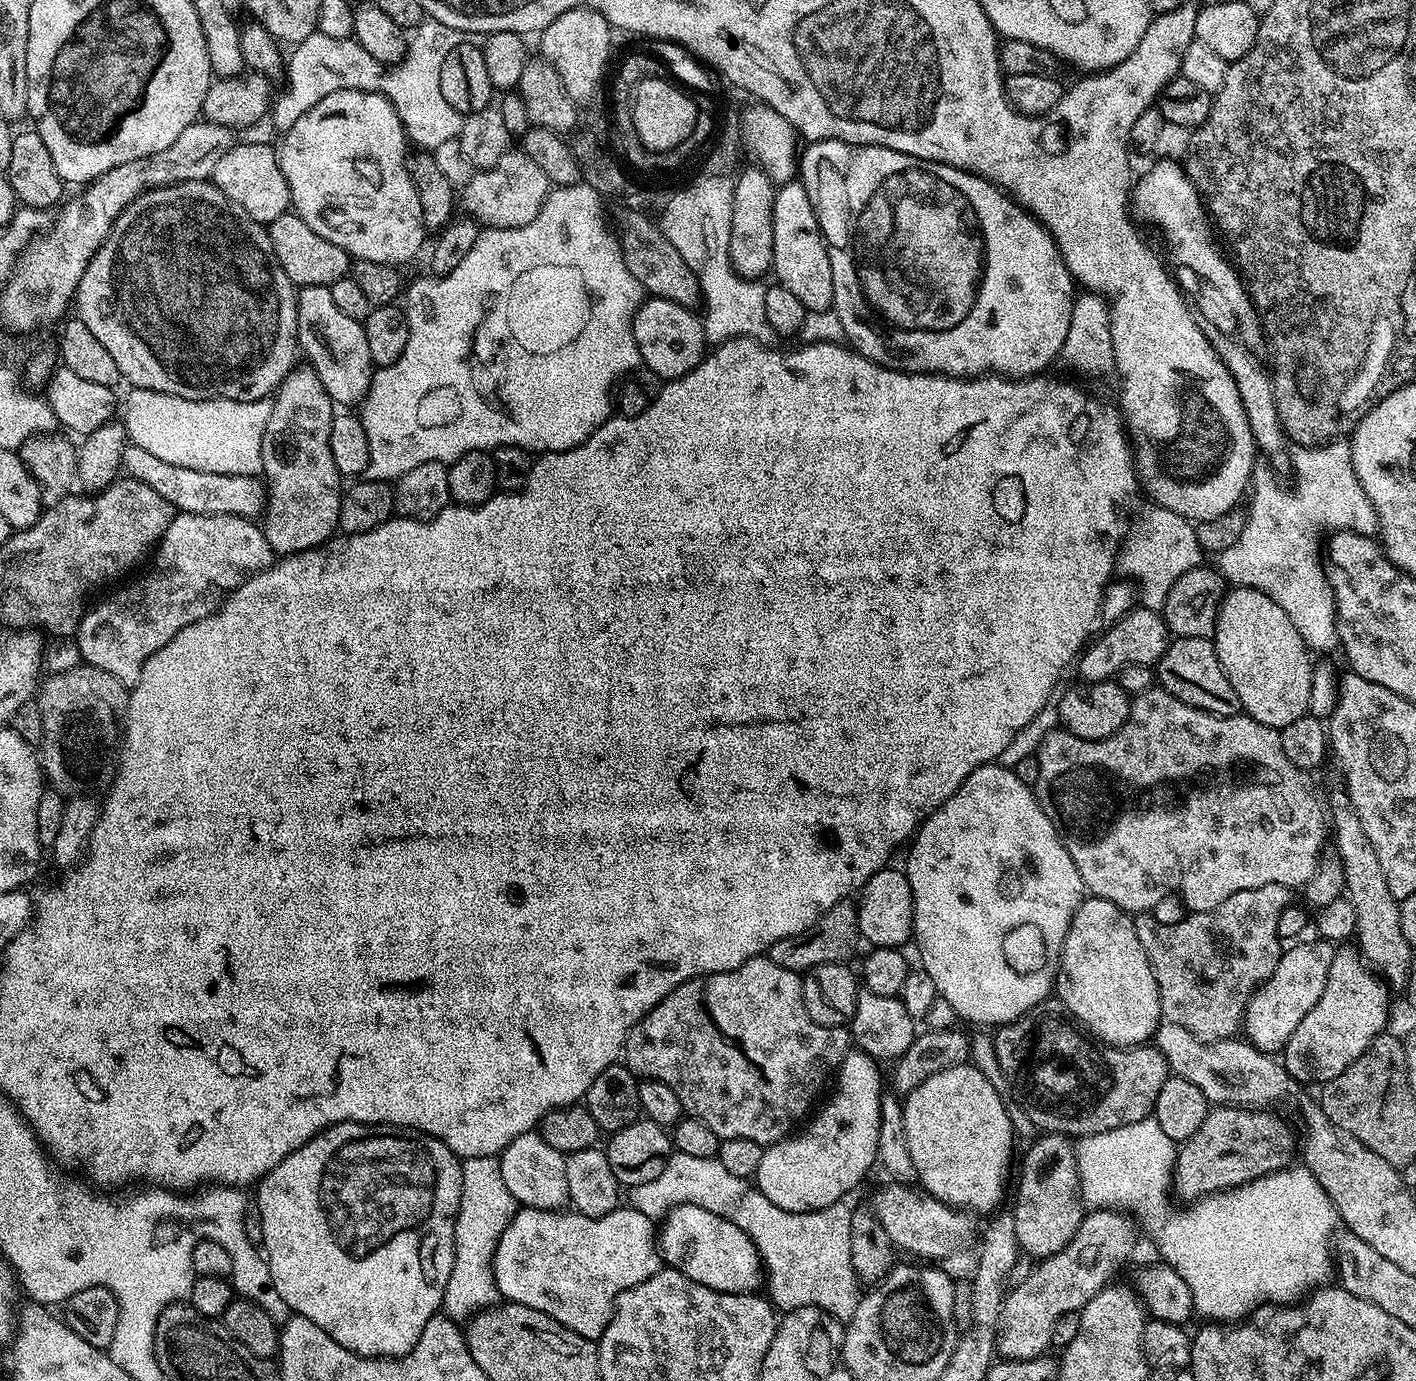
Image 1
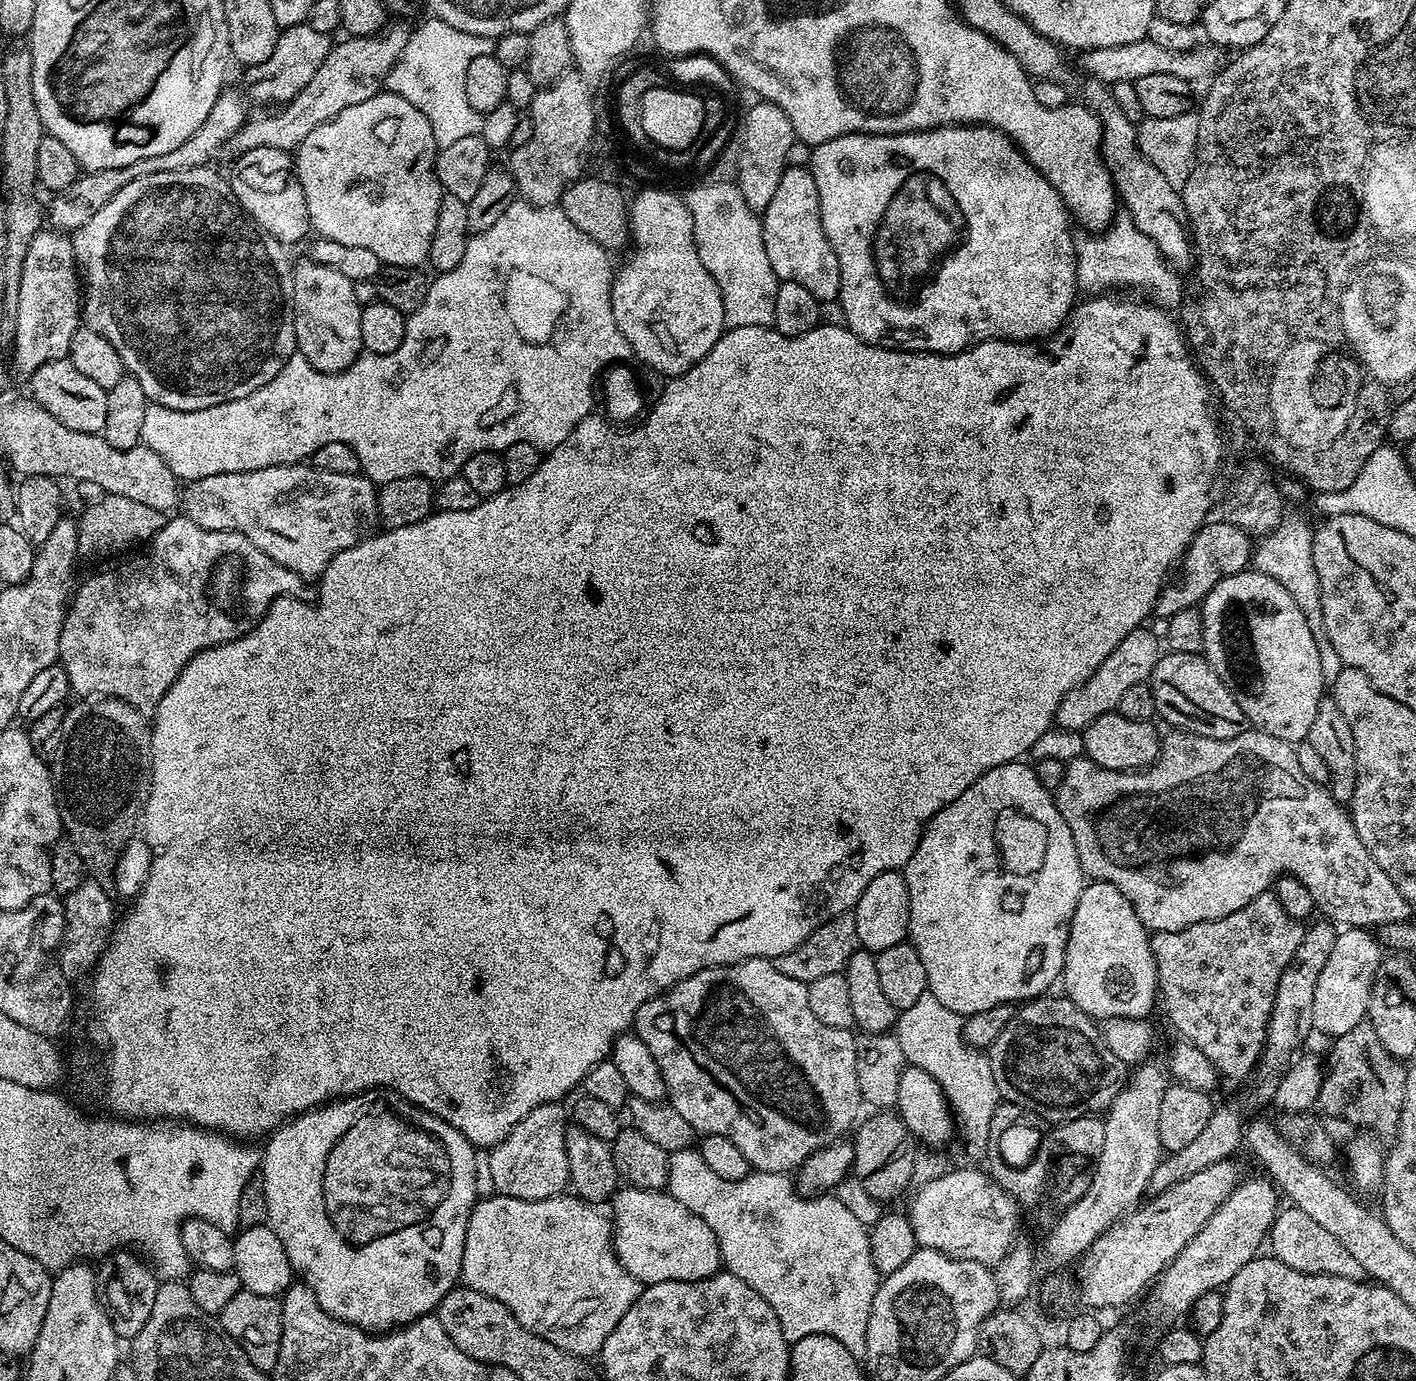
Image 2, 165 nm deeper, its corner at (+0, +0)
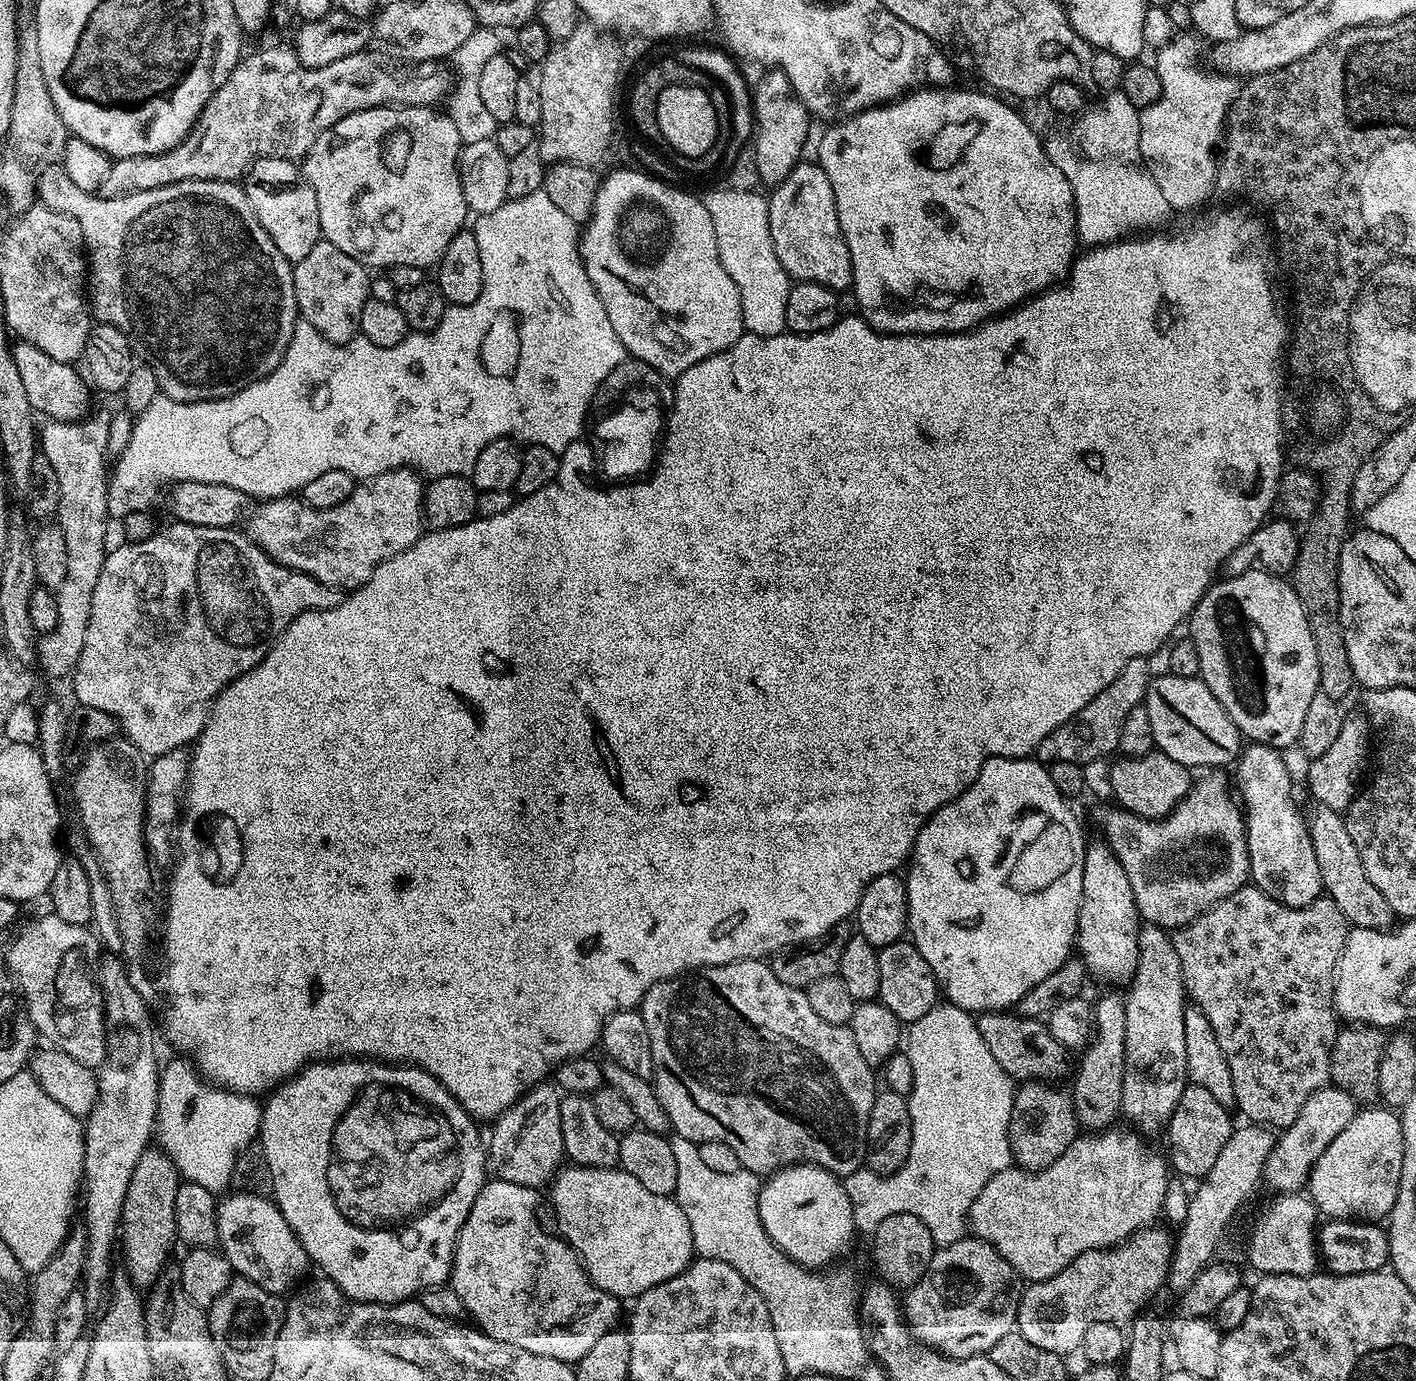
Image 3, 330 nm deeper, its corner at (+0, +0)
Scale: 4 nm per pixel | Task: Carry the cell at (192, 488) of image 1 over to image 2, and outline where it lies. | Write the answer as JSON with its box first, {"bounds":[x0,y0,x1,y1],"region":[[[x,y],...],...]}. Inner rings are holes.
{"bounds":[182,462,377,578],"region":[[[301,462],[234,474],[214,474],[185,483],[182,488],[182,509],[183,515],[190,522],[206,530],[242,534],[250,538],[258,550],[274,558],[274,562],[294,570],[299,576],[318,578],[339,552],[350,550],[377,527],[377,491],[377,485],[363,474],[330,474],[330,470],[314,468],[311,463]]]}

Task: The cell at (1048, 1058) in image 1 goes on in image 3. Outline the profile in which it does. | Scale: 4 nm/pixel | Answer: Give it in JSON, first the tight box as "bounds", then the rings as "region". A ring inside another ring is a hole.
{"bounds":[976,1011,1069,1082],"region":[[[1011,1011],[986,1012],[976,1016],[976,1025],[990,1046],[990,1054],[998,1061],[998,1066],[1006,1070],[1016,1082],[1060,1082],[1064,1075],[1069,1075],[1069,1049],[1063,1048],[1050,1034],[1047,1023],[1043,1019],[1029,1020],[1027,1016],[1013,1014]]]}

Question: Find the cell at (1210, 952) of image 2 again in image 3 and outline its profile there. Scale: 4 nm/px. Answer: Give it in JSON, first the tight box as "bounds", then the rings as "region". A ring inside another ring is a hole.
{"bounds":[1172,886,1350,1130],"region":[[[1245,886],[1239,888],[1234,894],[1230,894],[1222,902],[1215,904],[1209,912],[1204,912],[1191,924],[1175,929],[1172,941],[1174,950],[1178,952],[1178,962],[1182,966],[1182,978],[1184,979],[1184,991],[1187,999],[1195,1007],[1206,1014],[1210,1026],[1214,1026],[1214,1034],[1218,1038],[1218,1046],[1226,1053],[1226,1062],[1230,1066],[1230,1078],[1234,1078],[1234,1094],[1236,1095],[1235,1107],[1245,1117],[1245,1121],[1267,1126],[1272,1130],[1283,1130],[1298,1118],[1298,1110],[1314,1094],[1314,1090],[1325,1087],[1330,1080],[1330,1054],[1336,1041],[1338,1031],[1338,1017],[1332,1003],[1332,989],[1336,982],[1336,966],[1340,962],[1340,955],[1344,949],[1344,943],[1348,937],[1350,925],[1344,919],[1342,910],[1334,901],[1321,898],[1313,904],[1307,904],[1305,908],[1291,908],[1285,904],[1279,904],[1274,898],[1270,898],[1261,888]]]}

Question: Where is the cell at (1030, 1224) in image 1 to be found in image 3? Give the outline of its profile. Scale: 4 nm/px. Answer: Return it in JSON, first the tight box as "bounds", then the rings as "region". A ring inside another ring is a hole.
{"bounds":[1070,990,1126,1133],"region":[[[1108,990],[1092,1004],[1092,1039],[1079,1053],[1080,1065],[1075,1065],[1076,1081],[1070,1087],[1076,1123],[1089,1133],[1103,1132],[1117,1123],[1121,1115],[1122,1082],[1126,1066],[1126,1006],[1125,997],[1116,990]]]}

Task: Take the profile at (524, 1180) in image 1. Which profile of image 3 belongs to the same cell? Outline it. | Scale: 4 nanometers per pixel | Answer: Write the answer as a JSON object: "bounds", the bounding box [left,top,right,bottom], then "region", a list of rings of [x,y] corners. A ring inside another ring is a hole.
{"bounds":[488,1082,564,1189],"region":[[[541,1082],[524,1093],[496,1118],[493,1130],[488,1137],[488,1156],[498,1164],[495,1175],[504,1181],[514,1182],[516,1185],[526,1185],[527,1188],[539,1189],[553,1179],[564,1158],[564,1143],[561,1128],[561,1093],[555,1085]]]}

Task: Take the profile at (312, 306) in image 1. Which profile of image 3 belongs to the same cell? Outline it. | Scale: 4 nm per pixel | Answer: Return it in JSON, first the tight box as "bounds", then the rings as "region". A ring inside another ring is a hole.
{"bounds":[292,238,370,344],"region":[[[321,238],[306,258],[295,261],[292,277],[299,319],[310,322],[310,326],[314,326],[314,330],[318,330],[318,334],[331,344],[344,344],[357,339],[362,306],[370,299],[369,269],[350,258],[350,254],[342,254],[342,250],[329,240]]]}

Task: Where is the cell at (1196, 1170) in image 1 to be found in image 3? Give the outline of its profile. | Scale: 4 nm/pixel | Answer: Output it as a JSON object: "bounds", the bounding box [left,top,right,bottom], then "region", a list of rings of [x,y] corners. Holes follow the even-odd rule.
{"bounds":[1015,1227,1174,1357],"region":[[[1156,1227],[1140,1229],[1115,1248],[1099,1248],[1080,1254],[1078,1258],[1074,1258],[1074,1262],[1070,1262],[1070,1266],[1066,1266],[1066,1270],[1058,1270],[1054,1278],[1029,1283],[1020,1293],[1015,1331],[1020,1332],[1022,1338],[1026,1338],[1026,1342],[1030,1342],[1031,1345],[1067,1357],[1068,1352],[1075,1353],[1079,1349],[1082,1334],[1086,1334],[1086,1326],[1094,1322],[1131,1325],[1133,1318],[1149,1307],[1148,1299],[1160,1287],[1165,1287],[1168,1278],[1174,1240],[1171,1235],[1167,1236],[1162,1229]]]}

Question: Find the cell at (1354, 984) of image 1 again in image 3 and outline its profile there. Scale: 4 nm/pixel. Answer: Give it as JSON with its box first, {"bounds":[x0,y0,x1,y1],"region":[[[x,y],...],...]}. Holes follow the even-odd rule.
{"bounds":[1166,1122,1274,1294],"region":[[[1251,1122],[1233,1127],[1226,1146],[1214,1161],[1214,1166],[1206,1175],[1199,1177],[1196,1197],[1188,1204],[1184,1212],[1184,1225],[1180,1233],[1175,1233],[1172,1260],[1166,1281],[1167,1287],[1173,1288],[1176,1294],[1187,1292],[1190,1282],[1202,1274],[1202,1270],[1213,1263],[1216,1247],[1228,1228],[1228,1223],[1243,1204],[1244,1199],[1261,1183],[1264,1174],[1264,1163],[1270,1154],[1274,1136],[1267,1127]]]}

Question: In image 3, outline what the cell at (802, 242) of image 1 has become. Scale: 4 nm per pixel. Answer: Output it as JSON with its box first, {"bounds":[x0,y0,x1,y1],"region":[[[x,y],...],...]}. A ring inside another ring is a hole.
{"bounds":[767,163,852,294],"region":[[[799,163],[794,170],[790,170],[790,174],[782,183],[775,185],[771,189],[772,196],[767,197],[768,202],[768,217],[770,218],[770,238],[774,242],[774,254],[778,254],[778,262],[782,262],[782,266],[788,272],[789,277],[793,281],[799,282],[805,280],[806,282],[814,282],[821,284],[827,288],[831,288],[837,294],[847,293],[852,286],[852,263],[850,262],[850,250],[844,241],[842,234],[842,226],[838,222],[838,210],[834,202],[834,186],[830,186],[830,178],[826,178],[826,170],[822,170],[819,163]]]}

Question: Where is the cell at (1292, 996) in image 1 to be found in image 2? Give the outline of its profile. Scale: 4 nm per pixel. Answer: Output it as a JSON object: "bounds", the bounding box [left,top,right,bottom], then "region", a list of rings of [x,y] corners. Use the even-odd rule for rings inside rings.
{"bounds":[1312,927,1381,1038],"region":[[[1345,927],[1337,935],[1334,950],[1330,950],[1330,958],[1326,966],[1322,966],[1322,974],[1318,974],[1318,990],[1314,990],[1312,1026],[1317,1033],[1335,1038],[1365,1023],[1372,984],[1376,981],[1381,959],[1381,944],[1369,929]]]}

